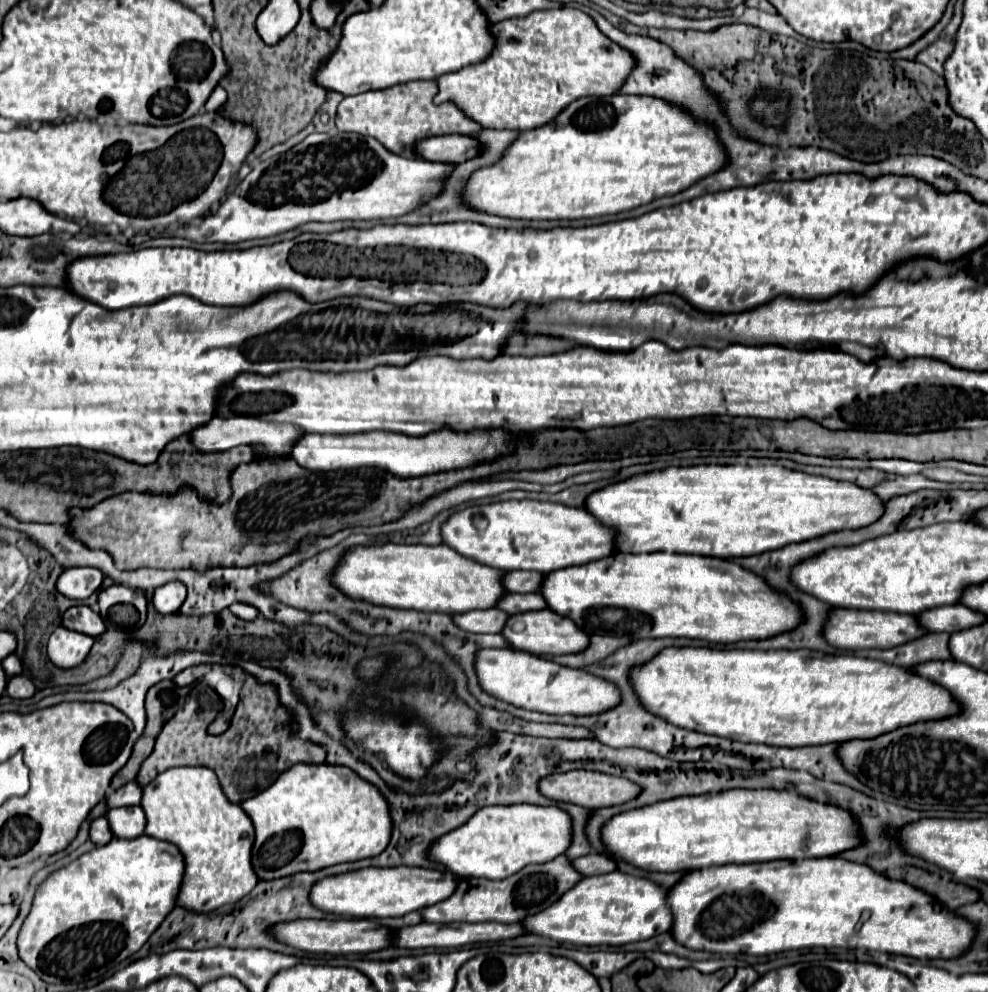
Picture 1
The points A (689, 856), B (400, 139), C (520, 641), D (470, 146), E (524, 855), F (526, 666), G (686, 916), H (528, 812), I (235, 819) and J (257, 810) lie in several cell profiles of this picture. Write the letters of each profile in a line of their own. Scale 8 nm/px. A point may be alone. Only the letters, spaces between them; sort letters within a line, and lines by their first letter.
A
B
C
D
E H
F
G
I
J

